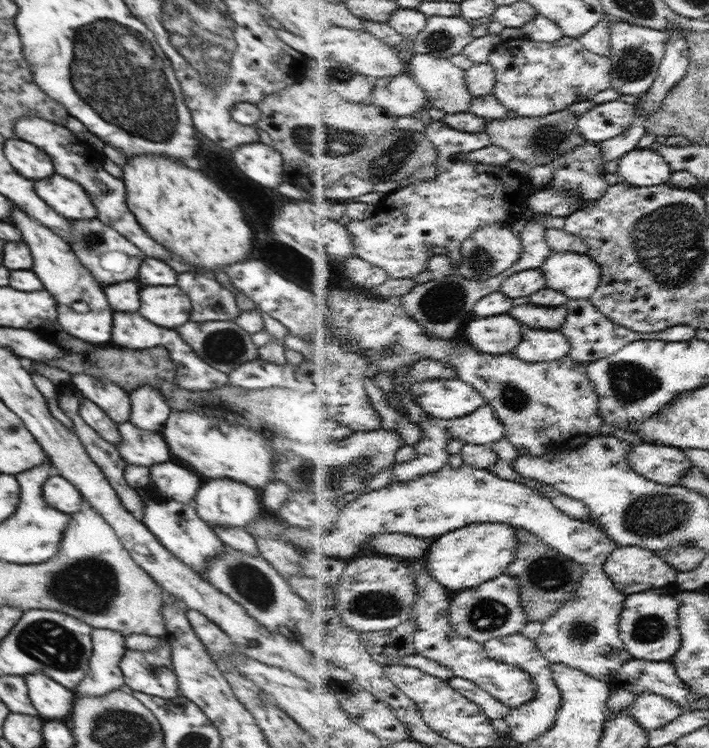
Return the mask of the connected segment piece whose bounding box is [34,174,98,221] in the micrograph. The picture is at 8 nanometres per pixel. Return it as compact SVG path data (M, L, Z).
M58 174L34 182L36 194L66 219L88 220L97 218L98 210L92 206L88 194L76 182Z

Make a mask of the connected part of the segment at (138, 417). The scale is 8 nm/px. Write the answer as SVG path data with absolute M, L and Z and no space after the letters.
M144 386L129 392L131 413L129 421L134 426L150 432L160 432L169 417L170 408L166 399L156 388Z

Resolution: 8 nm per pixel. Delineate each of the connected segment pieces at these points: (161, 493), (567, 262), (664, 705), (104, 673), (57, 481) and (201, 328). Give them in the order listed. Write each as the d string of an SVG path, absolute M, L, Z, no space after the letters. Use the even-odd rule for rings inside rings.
M172 460L149 467L152 489L159 500L170 499L193 504L193 498L202 484L202 477L191 468Z
M553 252L542 270L549 288L562 291L571 299L591 299L601 289L604 276L596 258L574 252Z
M646 691L644 695L638 696L632 712L646 731L650 732L678 721L685 710L665 695Z
M93 629L91 634L93 642L93 651L90 655L89 667L82 679L72 692L78 694L76 697L98 697L109 694L114 690L124 687L124 675L122 674L119 662L127 651L125 645L125 636L115 630Z
M55 473L42 484L42 492L51 507L69 515L78 512L84 503L83 496L72 483Z
M190 321L176 330L182 334L182 340L192 347L196 355L220 372L230 374L238 365L259 358L258 348L251 340L251 334L234 321Z

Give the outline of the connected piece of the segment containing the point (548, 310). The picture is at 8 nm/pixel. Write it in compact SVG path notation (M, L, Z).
M532 302L514 307L511 312L530 328L561 330L569 317L569 308L564 306L540 306Z

